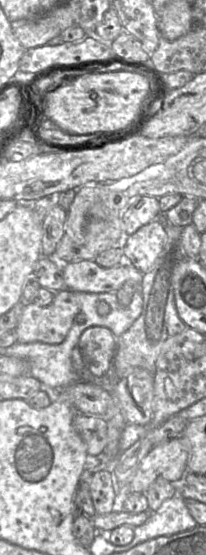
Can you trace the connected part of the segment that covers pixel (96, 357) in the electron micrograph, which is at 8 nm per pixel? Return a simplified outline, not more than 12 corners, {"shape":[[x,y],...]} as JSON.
{"shape":[[89,327],[77,348],[95,377],[110,369],[117,338],[109,328]]}

